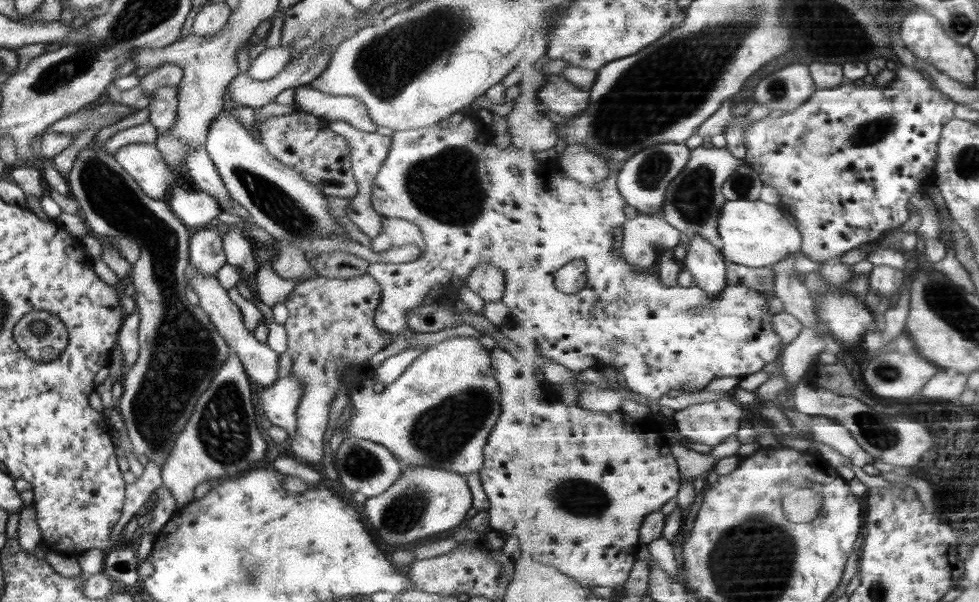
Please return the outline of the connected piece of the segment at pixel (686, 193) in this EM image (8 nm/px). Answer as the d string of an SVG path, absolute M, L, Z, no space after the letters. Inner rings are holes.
M704 148L693 150L692 158L684 171L668 187L668 200L664 204L665 220L680 228L687 239L704 236L706 240L721 246L720 222L728 197L724 194L724 185L740 165L746 165L747 159L737 158L728 148Z

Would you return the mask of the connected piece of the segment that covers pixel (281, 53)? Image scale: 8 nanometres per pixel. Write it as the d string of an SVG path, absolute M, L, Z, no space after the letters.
M280 45L276 47L266 47L255 59L251 59L251 64L245 76L256 81L266 81L275 78L286 64L290 63L290 45Z

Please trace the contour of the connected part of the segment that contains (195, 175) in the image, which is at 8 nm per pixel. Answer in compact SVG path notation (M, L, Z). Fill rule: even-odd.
M196 146L187 154L184 157L184 168L188 170L194 186L215 198L220 212L226 212L228 204L233 202L233 198L228 194L228 189L220 178L214 161L208 156L209 153L205 146Z

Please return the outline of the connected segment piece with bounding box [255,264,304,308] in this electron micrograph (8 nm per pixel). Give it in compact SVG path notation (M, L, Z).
M264 264L256 272L256 297L271 308L283 303L297 284L303 282L297 278L284 279L278 276L270 264Z

